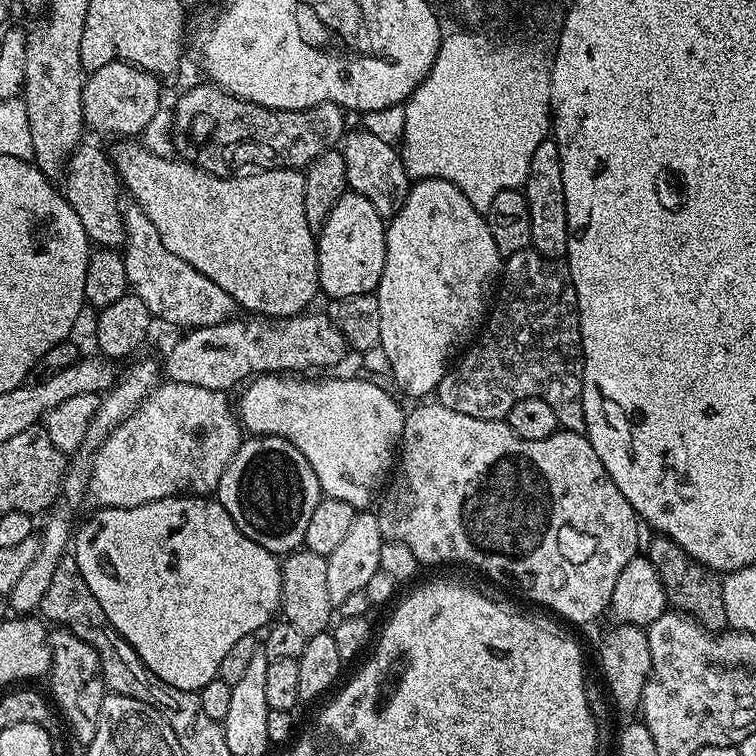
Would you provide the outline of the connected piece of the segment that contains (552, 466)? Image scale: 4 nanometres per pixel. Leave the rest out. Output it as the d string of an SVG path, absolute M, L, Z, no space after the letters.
M420 402L417 404L420 405L413 412L409 411L404 417L404 433L400 439L398 463L395 465L394 475L391 477L390 483L383 493L383 496L385 495L384 501L382 501L382 496L382 499L379 501L379 504L381 503L380 508L378 504L378 507L375 509L378 526L382 526L382 534L385 540L402 542L402 546L410 546L410 550L414 553L414 558L418 558L421 565L424 566L428 566L428 564L465 564L466 567L473 568L474 571L481 572L484 576L489 576L496 584L505 584L508 588L517 588L526 599L533 600L534 603L541 604L542 607L549 608L552 612L557 612L562 619L569 620L572 624L588 624L591 620L598 619L603 612L607 613L612 602L614 585L618 583L618 574L622 574L622 569L625 568L626 562L630 562L638 555L639 548L636 547L640 544L640 528L642 529L642 524L635 510L630 506L630 502L626 502L626 494L622 494L622 490L618 490L618 486L614 486L614 478L610 478L610 474L606 474L606 466L602 466L602 458L598 458L598 454L594 454L594 446L590 446L587 435L583 432L558 430L554 434L550 434L550 438L541 438L539 442L530 442L526 438L518 438L518 434L514 434L514 430L510 430L510 426L504 420L470 418L470 414L458 414L458 410L450 410L450 406L442 406L438 402Z

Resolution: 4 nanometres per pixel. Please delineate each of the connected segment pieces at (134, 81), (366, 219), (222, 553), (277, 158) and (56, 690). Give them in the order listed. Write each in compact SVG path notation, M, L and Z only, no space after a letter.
M121 60L102 66L84 81L84 123L96 132L113 132L116 138L136 138L143 133L155 112L162 108L157 77Z
M351 190L345 192L342 198L338 198L334 210L330 210L324 229L318 233L316 257L320 292L326 294L325 297L337 300L375 293L386 266L385 217L380 216L362 194Z
M181 494L133 508L102 508L93 511L93 516L81 528L79 525L74 536L74 555L78 562L78 570L82 570L82 578L86 578L86 586L90 586L90 594L98 598L98 606L106 610L108 621L120 631L124 641L136 651L138 658L152 675L171 688L195 693L199 693L200 688L206 686L206 682L217 679L216 671L222 658L226 658L230 646L234 646L238 638L259 633L265 626L273 623L272 615L275 612L277 615L281 611L280 599L282 598L282 574L280 573L282 564L277 553L265 552L262 546L249 542L243 536L242 530L238 530L238 526L232 523L230 514L224 512L224 507L219 502L211 502L212 504L208 502L210 502L208 496Z
M211 82L203 83L186 89L177 98L172 135L175 151L183 159L215 176L266 168L304 170L318 154L333 151L346 135L346 112L336 104L278 110L231 96Z
M57 627L55 631L48 637L52 651L50 681L52 680L53 697L51 696L51 699L62 717L71 739L73 741L76 739L80 746L87 746L90 742L94 742L102 702L106 695L102 666L94 646L90 646L85 640L78 638L78 634L61 627Z

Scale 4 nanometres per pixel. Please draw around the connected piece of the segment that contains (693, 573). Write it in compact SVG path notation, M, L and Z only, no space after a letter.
M659 534L651 537L646 555L649 562L658 570L658 578L662 578L662 586L666 590L666 598L669 605L675 611L691 616L693 620L707 628L709 632L719 632L728 628L726 618L726 602L722 602L722 580L711 568L702 562L690 558L678 542L674 542L668 536Z

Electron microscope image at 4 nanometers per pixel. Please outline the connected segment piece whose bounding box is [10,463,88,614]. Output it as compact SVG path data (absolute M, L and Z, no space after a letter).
M73 463L64 474L64 487L62 498L57 499L50 511L43 517L44 536L39 537L40 549L38 554L34 554L34 562L26 566L26 571L22 573L22 578L18 578L18 583L14 585L14 590L10 594L10 608L16 614L32 614L37 611L46 594L50 590L50 581L54 578L54 570L58 570L58 562L66 555L70 548L70 541L74 536L74 524L72 528L72 511L83 501L88 487L88 468L85 465Z

